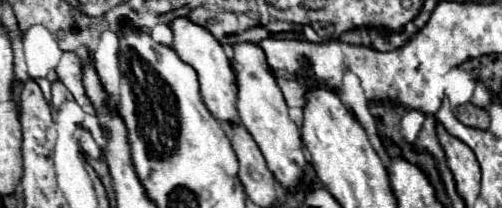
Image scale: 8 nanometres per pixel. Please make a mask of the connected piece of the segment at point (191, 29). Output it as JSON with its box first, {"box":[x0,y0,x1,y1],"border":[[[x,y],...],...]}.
{"box":[171,18,239,124],"border":[[[177,18],[171,24],[171,30],[173,30],[173,48],[175,48],[175,52],[199,76],[201,96],[203,96],[203,102],[205,102],[207,110],[219,122],[237,124],[239,122],[239,114],[237,114],[237,106],[235,106],[235,102],[237,102],[237,78],[235,78],[235,72],[231,68],[229,58],[223,52],[223,46],[211,36],[209,30],[189,22],[187,18]]]}

